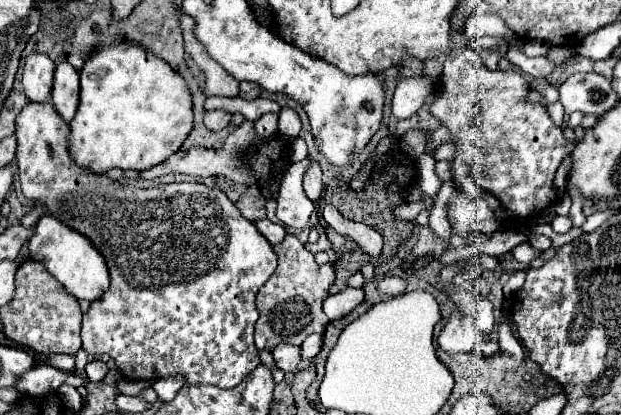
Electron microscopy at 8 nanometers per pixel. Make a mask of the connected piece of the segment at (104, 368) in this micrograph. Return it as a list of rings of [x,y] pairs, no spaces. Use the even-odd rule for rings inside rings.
[[[94,359],[94,361],[90,361],[90,363],[86,365],[86,377],[88,377],[90,381],[94,381],[94,383],[102,381],[102,379],[106,377],[106,373],[108,373],[108,365],[106,365],[104,361]]]

